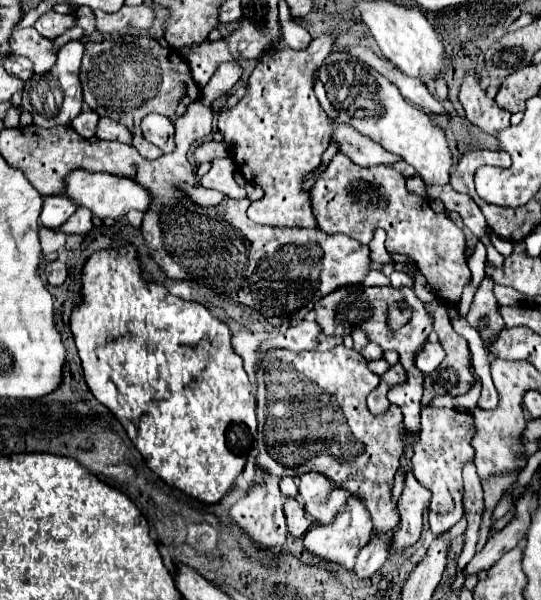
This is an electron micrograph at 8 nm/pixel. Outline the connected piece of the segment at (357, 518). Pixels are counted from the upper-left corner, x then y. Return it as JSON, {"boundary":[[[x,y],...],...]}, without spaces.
{"boundary":[[[350,494],[350,498],[346,500],[344,512],[340,512],[334,518],[334,522],[330,522],[330,524],[316,524],[316,526],[312,526],[306,532],[304,546],[306,546],[306,550],[310,550],[318,558],[334,562],[334,564],[338,564],[344,570],[352,570],[354,562],[356,562],[356,554],[368,542],[370,534],[372,534],[372,518],[368,514],[368,508],[364,506],[364,502],[360,502],[360,498],[352,498],[352,494]]]}

